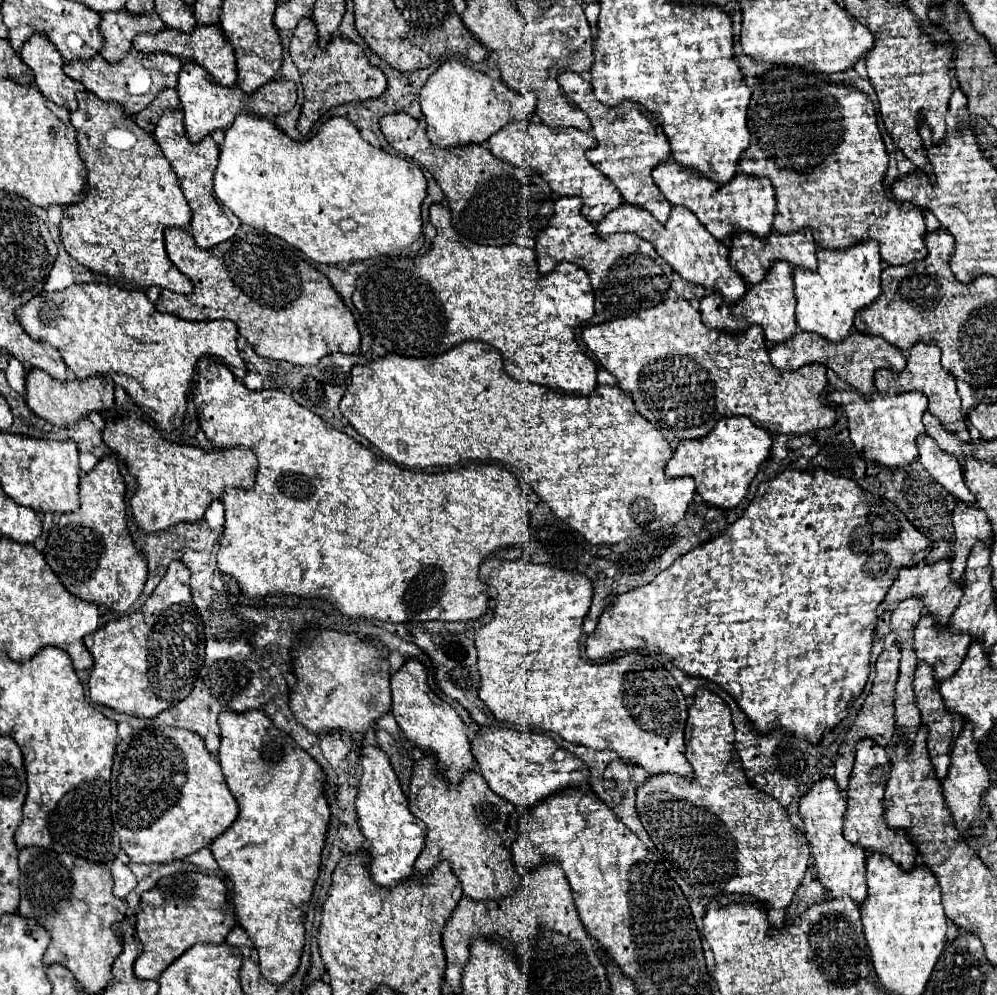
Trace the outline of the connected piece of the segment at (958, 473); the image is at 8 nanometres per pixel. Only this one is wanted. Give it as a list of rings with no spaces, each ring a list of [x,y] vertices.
[[[926,434],[920,436],[918,450],[920,450],[920,462],[926,468],[926,472],[938,484],[942,484],[958,502],[962,502],[966,506],[972,506],[974,504],[974,496],[970,494],[970,490],[964,484],[960,462],[954,456],[942,452],[936,446],[936,442]]]

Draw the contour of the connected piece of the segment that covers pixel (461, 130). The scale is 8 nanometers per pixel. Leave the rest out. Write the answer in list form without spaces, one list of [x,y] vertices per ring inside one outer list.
[[[448,60],[428,78],[420,90],[420,104],[426,118],[428,138],[440,148],[484,144],[506,124],[532,120],[536,112],[536,96],[532,92],[512,92],[504,82],[492,80],[456,60]]]

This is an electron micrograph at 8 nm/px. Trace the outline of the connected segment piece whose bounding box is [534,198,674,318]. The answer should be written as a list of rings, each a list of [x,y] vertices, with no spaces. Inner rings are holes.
[[[560,198],[548,226],[536,240],[540,274],[552,272],[560,262],[572,262],[590,276],[594,296],[610,312],[610,318],[624,318],[666,300],[666,292],[674,280],[674,270],[666,264],[654,246],[636,234],[612,234],[600,238],[592,224],[580,214],[580,198]]]

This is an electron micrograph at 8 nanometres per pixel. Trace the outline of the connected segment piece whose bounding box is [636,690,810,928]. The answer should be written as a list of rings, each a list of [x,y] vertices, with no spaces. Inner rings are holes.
[[[698,690],[694,696],[694,704],[688,710],[686,760],[694,768],[696,782],[688,782],[676,774],[662,774],[650,776],[648,782],[636,790],[636,810],[642,826],[646,828],[650,840],[656,844],[660,854],[704,898],[712,900],[712,890],[716,890],[716,896],[748,894],[758,904],[762,904],[772,928],[782,928],[792,896],[802,884],[808,869],[808,842],[804,834],[800,834],[792,826],[792,822],[788,820],[788,812],[774,798],[748,784],[734,748],[734,726],[730,720],[730,708],[722,702],[720,696],[708,690]]]

